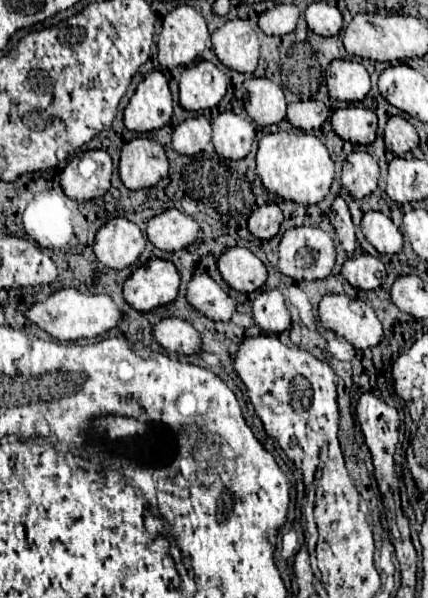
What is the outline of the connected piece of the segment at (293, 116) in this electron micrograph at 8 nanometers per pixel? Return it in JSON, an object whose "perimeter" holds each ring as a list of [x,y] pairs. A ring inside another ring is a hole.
{"perimeter":[[[298,101],[288,105],[286,119],[302,129],[302,131],[314,131],[324,125],[328,119],[328,107],[322,101]]]}

